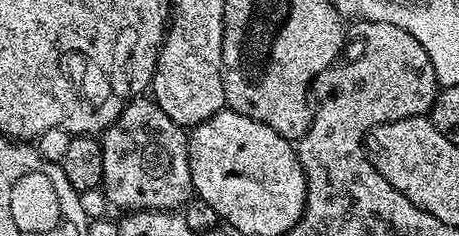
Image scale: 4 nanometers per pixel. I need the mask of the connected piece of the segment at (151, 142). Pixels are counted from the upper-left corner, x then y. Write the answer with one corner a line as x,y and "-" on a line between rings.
136,98
130,104
123,107
123,113
111,123
111,127
102,133
101,143
103,145
103,153
105,154
105,174
103,175
103,183
101,189
107,195
108,202
116,209
127,208
128,213
132,212
173,212
182,209
187,205
193,197
193,189
191,187
191,167
189,166
189,154
187,153
188,133
177,122
173,122
173,118
169,118
169,114
165,114
165,110
161,110
154,99

